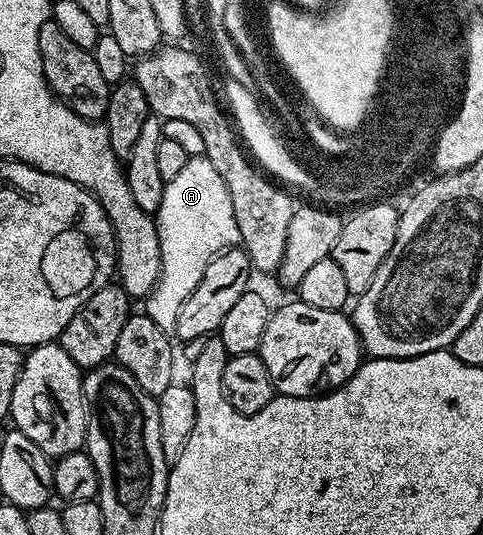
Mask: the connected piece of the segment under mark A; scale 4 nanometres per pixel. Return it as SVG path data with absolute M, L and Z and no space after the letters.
M188 158L185 169L165 184L163 201L157 212L157 226L163 264L155 288L145 297L145 314L157 329L171 333L177 325L181 305L189 301L189 293L193 293L203 280L209 261L240 242L231 194L210 159Z

